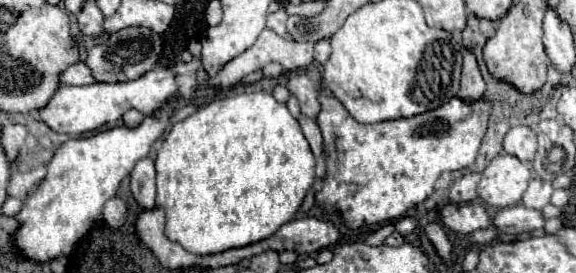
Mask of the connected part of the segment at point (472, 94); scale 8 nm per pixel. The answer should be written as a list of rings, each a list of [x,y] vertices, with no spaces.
[[[464,49],[464,67],[462,67],[462,81],[460,81],[460,93],[458,93],[458,97],[462,101],[474,103],[474,101],[482,99],[484,89],[486,89],[486,83],[484,83],[482,75],[480,75],[476,57],[472,55],[472,51]]]

